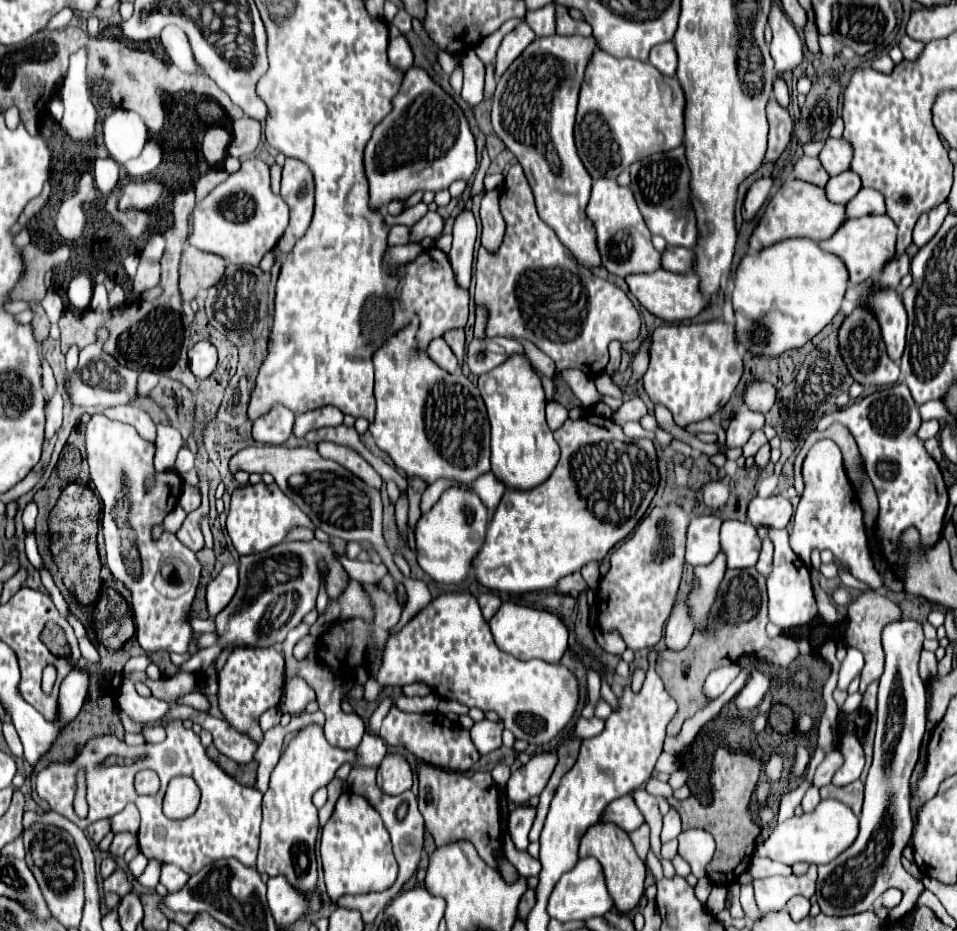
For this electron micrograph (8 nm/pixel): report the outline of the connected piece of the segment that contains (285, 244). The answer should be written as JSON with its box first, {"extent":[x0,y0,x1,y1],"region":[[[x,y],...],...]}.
{"extent":[276,159,314,255],"region":[[[286,159],[282,169],[282,197],[290,207],[290,225],[276,243],[280,255],[288,255],[306,233],[314,209],[314,181],[310,169],[298,159]]]}

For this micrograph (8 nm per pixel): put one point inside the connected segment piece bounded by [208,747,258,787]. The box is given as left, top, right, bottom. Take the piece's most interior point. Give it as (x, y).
(246, 774)

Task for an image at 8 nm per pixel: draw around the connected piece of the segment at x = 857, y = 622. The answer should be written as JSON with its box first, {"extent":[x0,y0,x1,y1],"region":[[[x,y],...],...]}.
{"extent":[846,591,900,693],"region":[[[866,591],[866,593],[856,595],[856,599],[848,605],[848,615],[850,615],[850,619],[848,619],[848,629],[846,629],[846,647],[854,647],[854,649],[862,651],[864,659],[866,659],[866,665],[860,675],[860,693],[864,693],[866,687],[882,675],[884,651],[880,645],[880,633],[882,633],[884,625],[900,619],[900,609],[896,603],[888,601],[886,597],[880,597],[874,591]]]}

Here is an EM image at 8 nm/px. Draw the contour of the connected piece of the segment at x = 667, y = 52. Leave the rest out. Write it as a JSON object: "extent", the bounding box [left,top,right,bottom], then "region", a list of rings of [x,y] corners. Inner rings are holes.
{"extent":[648,41,676,75],"region":[[[668,41],[668,43],[660,43],[656,45],[652,51],[650,51],[650,59],[648,59],[660,73],[664,75],[674,75],[676,73],[676,49],[674,49],[674,43]]]}

